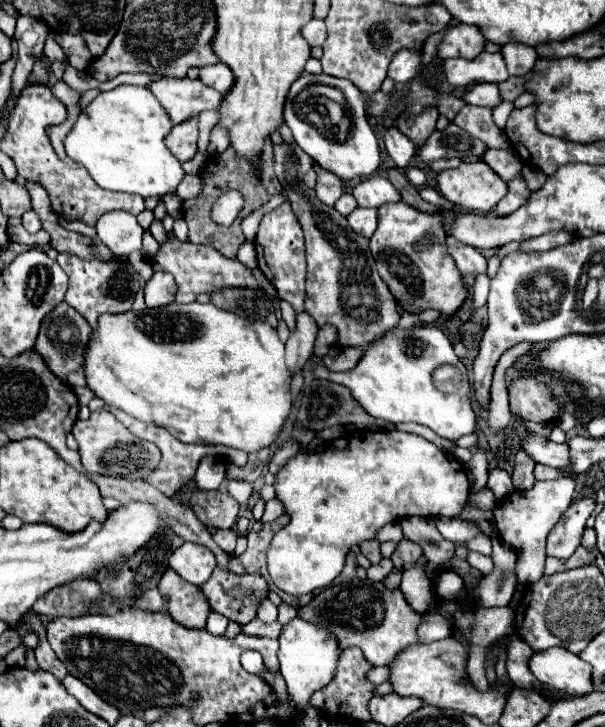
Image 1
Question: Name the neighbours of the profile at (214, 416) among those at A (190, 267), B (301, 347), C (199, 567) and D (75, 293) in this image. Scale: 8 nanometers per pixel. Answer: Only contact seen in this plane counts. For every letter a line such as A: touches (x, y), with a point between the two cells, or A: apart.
A: touches (184, 303)
B: touches (285, 361)
C: apart
D: touches (108, 314)

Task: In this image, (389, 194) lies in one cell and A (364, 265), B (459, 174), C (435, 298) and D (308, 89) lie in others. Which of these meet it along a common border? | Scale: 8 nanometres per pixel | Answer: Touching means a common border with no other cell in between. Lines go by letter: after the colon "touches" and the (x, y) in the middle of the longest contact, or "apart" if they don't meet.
A: apart
B: apart
C: touches (388, 203)
D: touches (370, 175)

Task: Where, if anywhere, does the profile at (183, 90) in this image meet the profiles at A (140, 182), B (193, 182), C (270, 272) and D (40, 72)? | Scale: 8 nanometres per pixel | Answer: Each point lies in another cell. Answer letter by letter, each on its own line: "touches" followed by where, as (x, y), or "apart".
A: touches (161, 105)
B: apart
C: apart
D: apart

